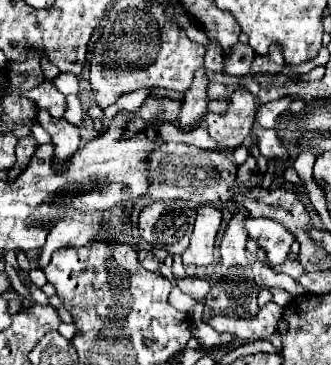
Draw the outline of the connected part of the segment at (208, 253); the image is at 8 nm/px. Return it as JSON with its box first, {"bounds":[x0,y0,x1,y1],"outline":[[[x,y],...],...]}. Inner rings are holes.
{"bounds":[182,205,222,265],"outline":[[[202,205],[196,209],[196,225],[188,249],[182,255],[184,265],[210,265],[216,233],[222,221],[220,209],[212,205]]]}

